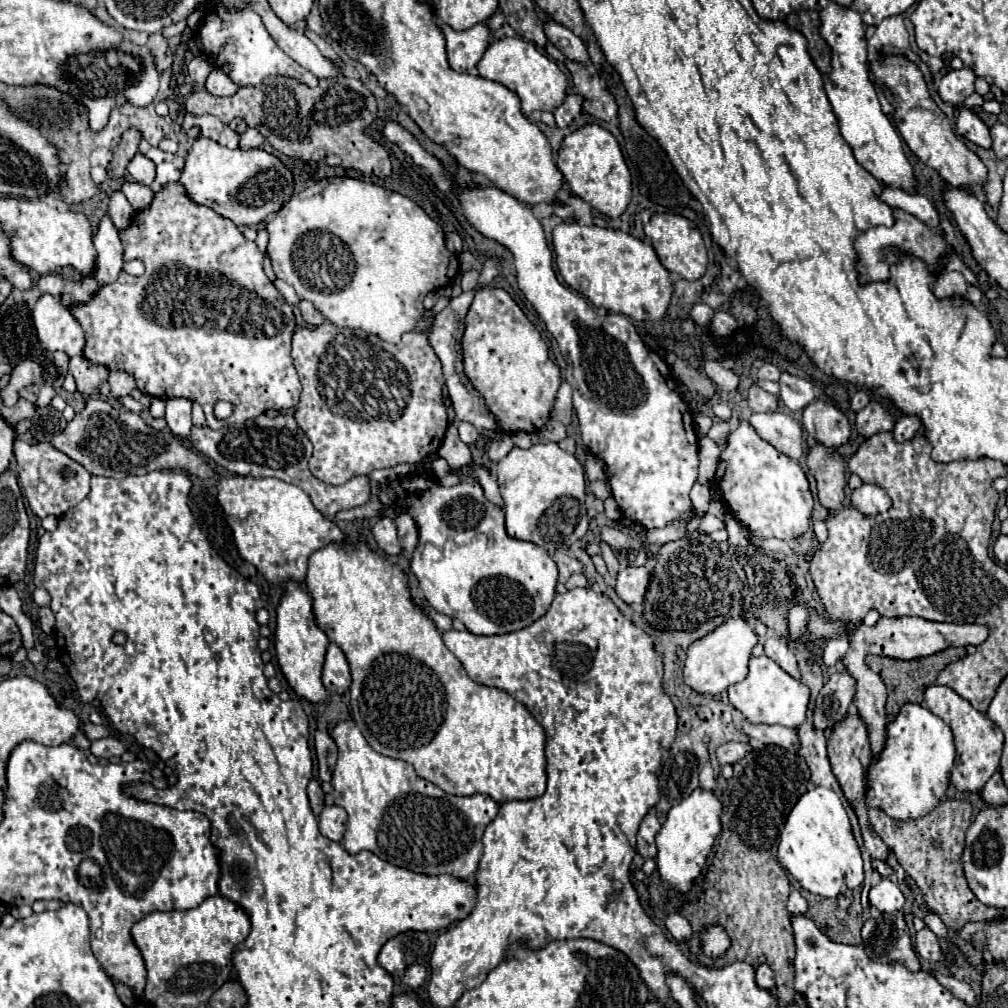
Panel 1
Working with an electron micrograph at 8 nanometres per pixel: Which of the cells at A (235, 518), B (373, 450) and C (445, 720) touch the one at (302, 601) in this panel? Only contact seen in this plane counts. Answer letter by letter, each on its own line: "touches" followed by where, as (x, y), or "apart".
A: touches (295, 582)
B: apart
C: touches (314, 616)

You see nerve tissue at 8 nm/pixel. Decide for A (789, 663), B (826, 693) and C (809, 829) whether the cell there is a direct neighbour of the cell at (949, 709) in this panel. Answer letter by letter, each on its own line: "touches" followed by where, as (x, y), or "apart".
A: apart
B: apart
C: apart

